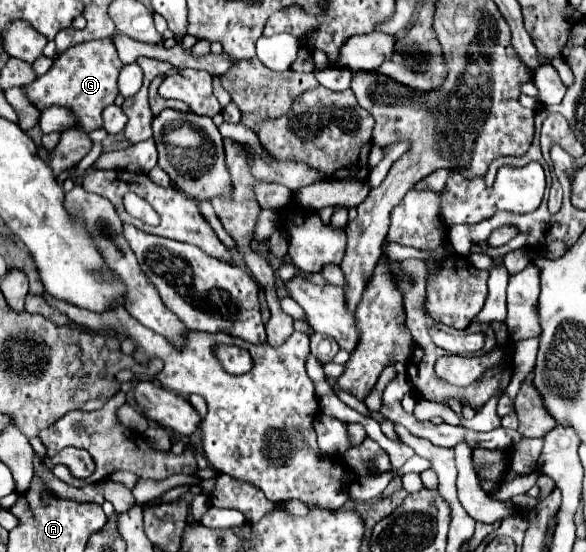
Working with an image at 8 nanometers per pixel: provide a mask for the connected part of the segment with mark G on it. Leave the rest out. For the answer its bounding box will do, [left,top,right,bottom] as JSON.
[23,38,121,132]

